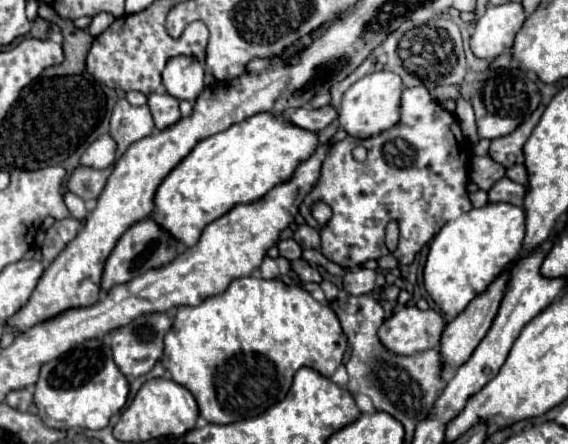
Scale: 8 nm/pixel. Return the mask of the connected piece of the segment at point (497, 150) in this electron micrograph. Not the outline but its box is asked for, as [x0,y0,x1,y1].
[489,105,545,168]

